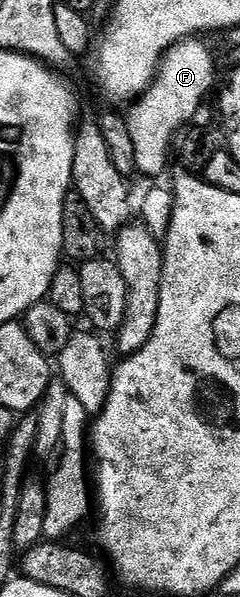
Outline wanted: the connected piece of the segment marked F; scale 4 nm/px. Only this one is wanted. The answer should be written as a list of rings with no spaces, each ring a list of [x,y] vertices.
[[[203,40],[179,41],[173,49],[168,50],[150,88],[144,92],[143,97],[136,98],[129,108],[133,108],[132,110],[127,110],[130,136],[138,162],[137,174],[145,173],[148,177],[156,177],[167,167],[168,156],[171,153],[173,156],[174,146],[182,130],[195,122],[192,120],[195,119],[200,104],[207,99],[208,92],[216,81],[216,65],[212,62],[212,53],[200,41]]]

